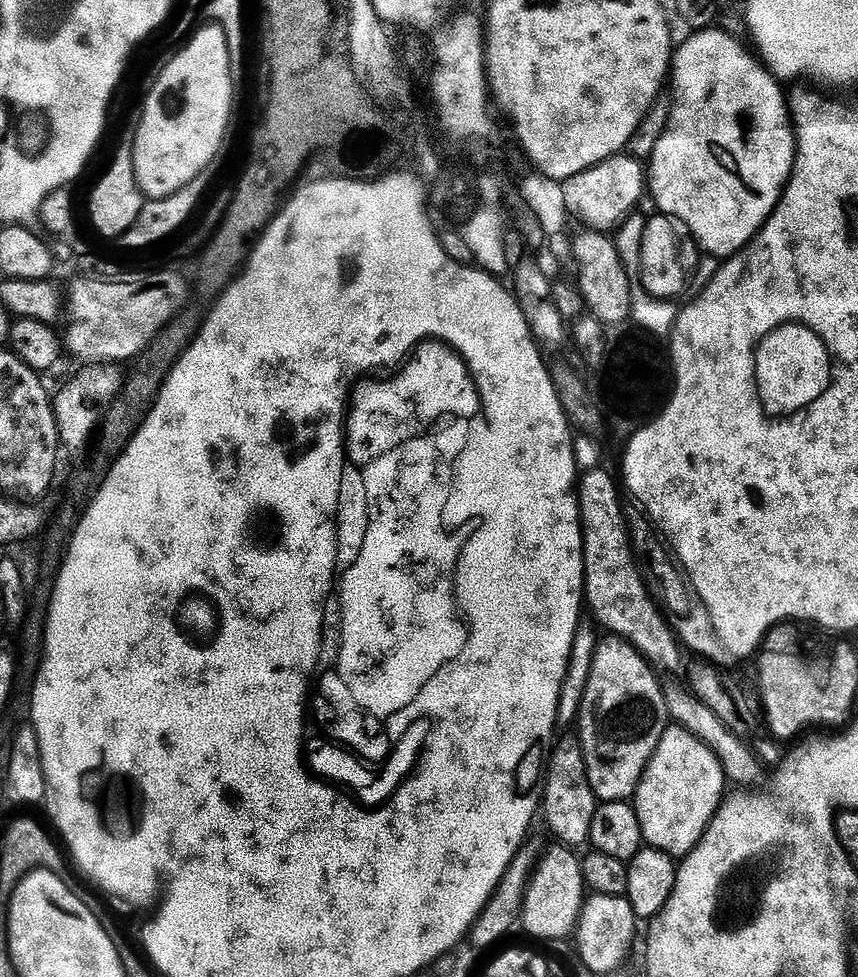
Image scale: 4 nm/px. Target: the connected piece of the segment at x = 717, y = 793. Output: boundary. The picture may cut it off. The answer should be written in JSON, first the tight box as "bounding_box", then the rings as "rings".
{"bounding_box":[634,726,726,858],"rings":[[[670,726],[658,742],[634,797],[644,843],[670,857],[683,858],[698,846],[725,799],[726,777],[720,760],[690,730]]]}

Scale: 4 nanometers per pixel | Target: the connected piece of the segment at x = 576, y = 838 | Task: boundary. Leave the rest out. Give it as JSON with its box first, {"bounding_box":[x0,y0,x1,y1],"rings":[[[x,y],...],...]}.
{"bounding_box":[542,735,598,845],"rings":[[[579,735],[562,736],[555,741],[548,757],[546,779],[543,781],[545,784],[544,786],[542,784],[542,816],[548,819],[548,824],[552,827],[553,834],[560,839],[557,841],[561,845],[587,845],[589,843],[590,822],[594,822],[598,801],[590,786],[584,746],[580,743]]]}

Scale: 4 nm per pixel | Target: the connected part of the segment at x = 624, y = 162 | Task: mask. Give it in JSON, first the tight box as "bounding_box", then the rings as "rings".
{"bounding_box":[562,154,646,234],"rings":[[[617,154],[582,174],[574,174],[569,180],[563,181],[562,187],[567,215],[588,224],[584,226],[593,232],[608,234],[633,214],[637,207],[635,204],[643,196],[645,199],[646,170],[633,155]]]}

